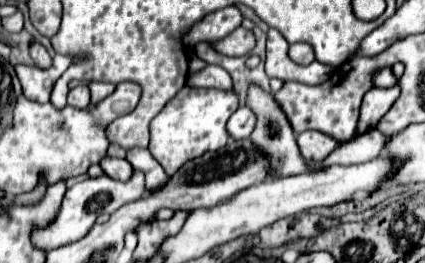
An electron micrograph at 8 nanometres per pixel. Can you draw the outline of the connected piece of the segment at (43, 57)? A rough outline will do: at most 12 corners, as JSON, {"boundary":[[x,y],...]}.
{"boundary":[[32,43],[32,55],[36,67],[50,67],[52,57],[40,43]]}

